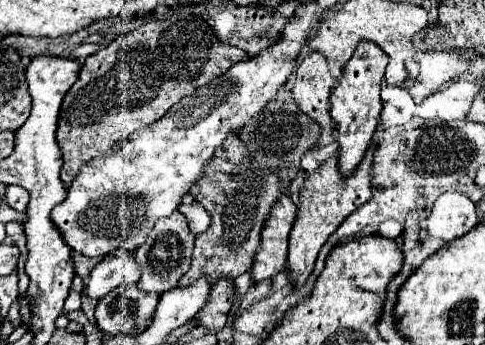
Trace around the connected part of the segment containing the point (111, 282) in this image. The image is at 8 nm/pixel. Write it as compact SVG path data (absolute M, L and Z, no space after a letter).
M119 255L119 257L105 257L91 269L89 283L85 285L83 293L91 299L101 299L109 291L125 285L131 287L139 281L141 269L135 263L133 255Z

